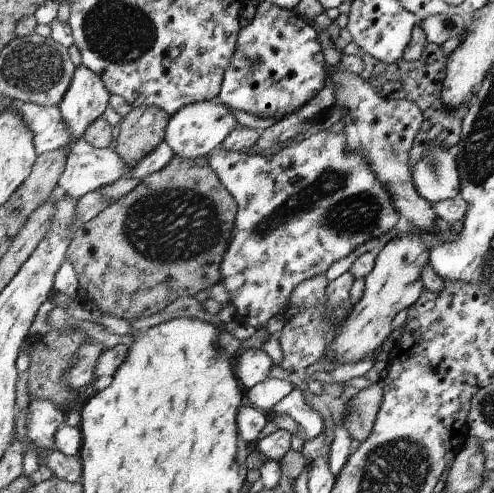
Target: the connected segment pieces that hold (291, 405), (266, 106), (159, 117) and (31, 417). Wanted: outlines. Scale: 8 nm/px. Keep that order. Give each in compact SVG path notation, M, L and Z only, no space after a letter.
M294 386L292 394L284 396L272 410L268 410L271 420L277 415L286 414L295 420L307 433L306 440L318 436L322 432L323 420L314 409L304 402L304 394L298 386Z
M262 1L255 16L240 30L218 100L231 111L281 121L306 106L327 84L327 61L318 30L295 9Z
M158 106L132 107L121 119L115 151L128 166L136 166L160 142L165 141L167 125L171 120L167 111Z
M30 398L26 436L42 450L54 449L56 431L65 422L66 411L42 398Z

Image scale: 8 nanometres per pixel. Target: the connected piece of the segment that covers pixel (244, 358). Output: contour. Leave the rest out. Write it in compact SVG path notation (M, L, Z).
M243 349L236 357L236 376L246 388L268 379L274 366L272 358L262 349Z

